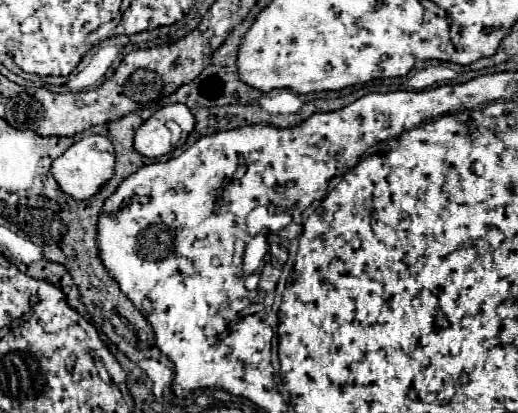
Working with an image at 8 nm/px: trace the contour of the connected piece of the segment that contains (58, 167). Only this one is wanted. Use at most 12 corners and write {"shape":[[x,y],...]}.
{"shape":[[75,142],[51,172],[65,194],[87,200],[115,172],[113,144]]}

